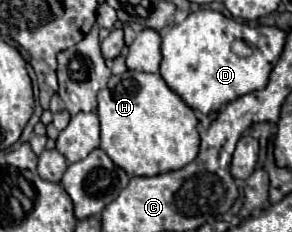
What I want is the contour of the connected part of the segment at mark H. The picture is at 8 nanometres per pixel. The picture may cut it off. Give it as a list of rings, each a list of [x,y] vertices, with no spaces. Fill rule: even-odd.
[[[125,71],[121,75],[113,75],[105,89],[97,93],[97,115],[101,121],[101,149],[109,155],[109,159],[121,167],[129,177],[155,177],[161,173],[177,171],[191,163],[199,153],[199,131],[197,117],[185,101],[173,93],[159,73],[141,73],[141,71]]]

